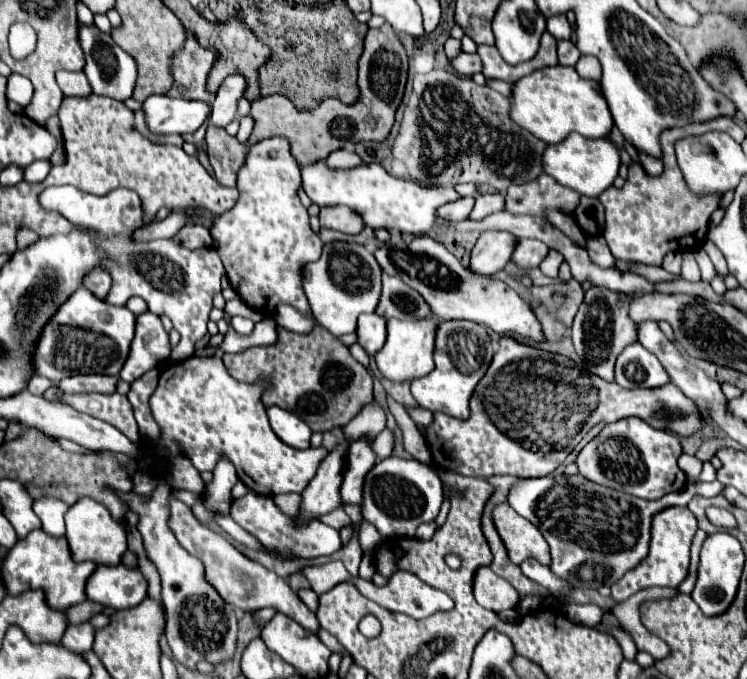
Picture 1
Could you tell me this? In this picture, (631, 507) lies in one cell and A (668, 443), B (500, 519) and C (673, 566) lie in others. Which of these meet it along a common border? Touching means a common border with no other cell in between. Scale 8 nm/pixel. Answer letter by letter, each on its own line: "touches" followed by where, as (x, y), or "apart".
A: touches (619, 490)
B: touches (535, 526)
C: touches (650, 540)

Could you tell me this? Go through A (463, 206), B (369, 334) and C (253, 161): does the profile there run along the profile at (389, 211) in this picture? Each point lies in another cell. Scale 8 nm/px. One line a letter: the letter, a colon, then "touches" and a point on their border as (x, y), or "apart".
A: touches (447, 203)
B: apart
C: touches (300, 177)

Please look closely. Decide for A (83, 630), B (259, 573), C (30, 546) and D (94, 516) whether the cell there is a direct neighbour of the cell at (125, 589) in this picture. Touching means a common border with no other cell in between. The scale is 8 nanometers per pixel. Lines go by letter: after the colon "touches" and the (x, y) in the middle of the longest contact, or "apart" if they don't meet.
A: apart
B: apart
C: touches (87, 581)
D: touches (108, 564)

